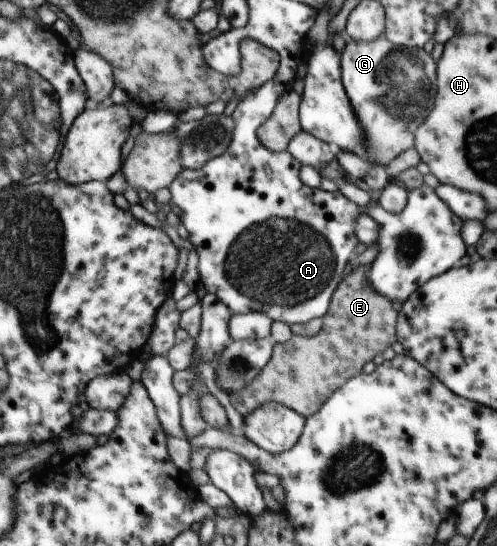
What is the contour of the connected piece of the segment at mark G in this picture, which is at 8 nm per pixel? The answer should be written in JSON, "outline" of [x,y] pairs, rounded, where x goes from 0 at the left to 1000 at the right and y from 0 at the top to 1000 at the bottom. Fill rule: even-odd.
{"outline":[[[694,59],[688,68],[694,82],[684,97],[686,147],[732,244],[732,267],[716,282],[742,297],[779,302],[807,277],[833,269],[839,231],[871,200],[877,115],[851,88],[805,88],[771,64],[746,77],[714,75]]]}

